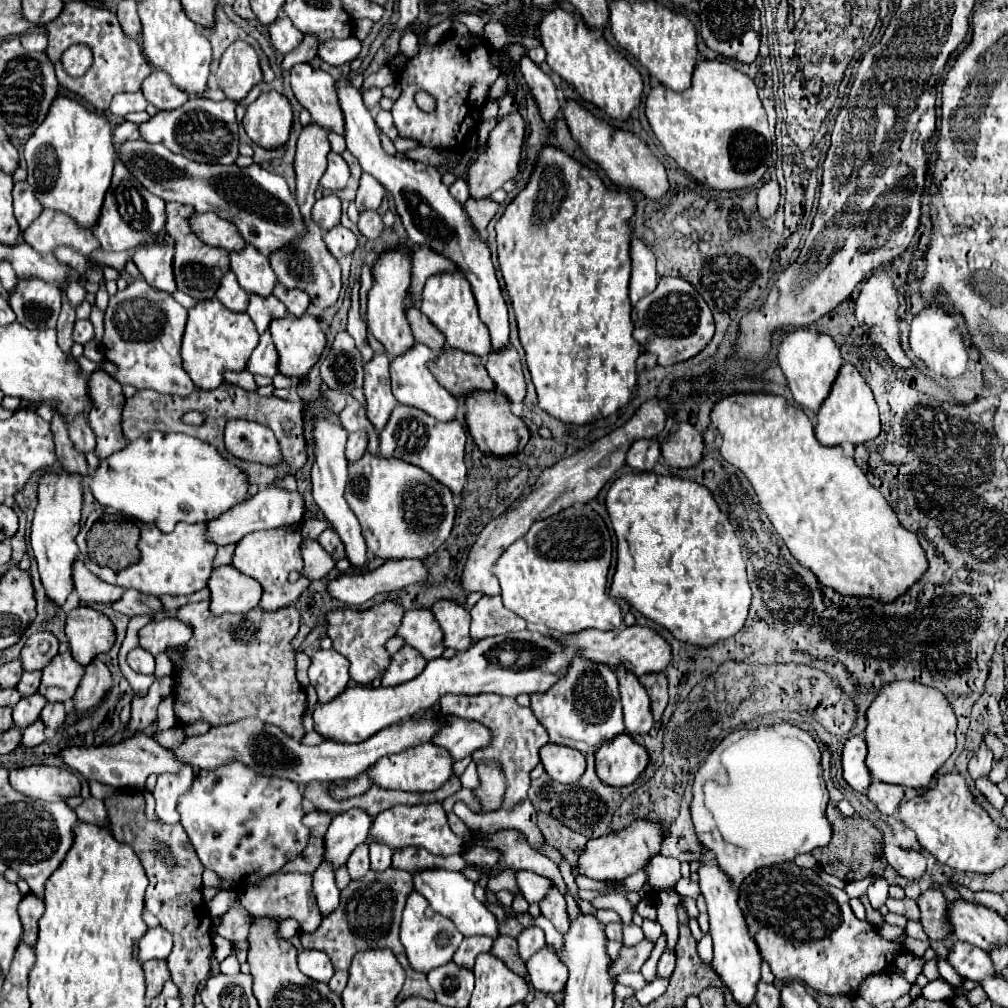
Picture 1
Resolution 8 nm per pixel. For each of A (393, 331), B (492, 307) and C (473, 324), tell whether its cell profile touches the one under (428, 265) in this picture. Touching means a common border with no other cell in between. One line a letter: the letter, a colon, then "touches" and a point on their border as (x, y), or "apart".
A: touches (411, 270)
B: touches (436, 252)
C: touches (433, 275)

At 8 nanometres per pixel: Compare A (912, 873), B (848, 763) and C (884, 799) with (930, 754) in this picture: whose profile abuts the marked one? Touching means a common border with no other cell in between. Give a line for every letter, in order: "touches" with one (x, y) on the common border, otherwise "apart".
A: apart
B: touches (865, 757)
C: touches (888, 783)

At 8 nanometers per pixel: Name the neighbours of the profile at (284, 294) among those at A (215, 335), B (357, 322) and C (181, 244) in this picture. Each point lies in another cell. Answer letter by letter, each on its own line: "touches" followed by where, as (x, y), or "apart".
A: apart
B: apart
C: apart

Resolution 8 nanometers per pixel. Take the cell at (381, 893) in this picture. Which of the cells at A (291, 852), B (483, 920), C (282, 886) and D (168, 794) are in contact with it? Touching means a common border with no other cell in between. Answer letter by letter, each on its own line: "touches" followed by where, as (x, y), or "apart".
A: apart
B: touches (412, 883)
C: touches (316, 929)
D: apart

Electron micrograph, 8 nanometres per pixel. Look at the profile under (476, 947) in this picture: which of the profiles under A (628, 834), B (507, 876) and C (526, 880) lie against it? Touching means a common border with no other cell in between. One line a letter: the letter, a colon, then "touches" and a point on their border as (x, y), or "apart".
A: apart
B: apart
C: apart

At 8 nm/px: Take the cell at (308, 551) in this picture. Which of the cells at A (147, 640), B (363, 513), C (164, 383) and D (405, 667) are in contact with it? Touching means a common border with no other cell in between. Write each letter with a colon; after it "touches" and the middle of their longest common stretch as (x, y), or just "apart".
A: apart
B: apart
C: apart
D: apart

